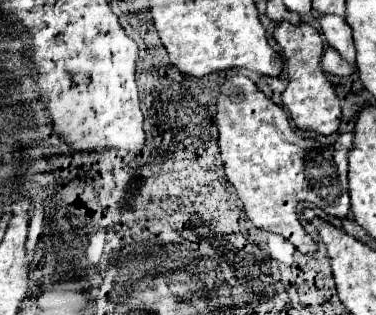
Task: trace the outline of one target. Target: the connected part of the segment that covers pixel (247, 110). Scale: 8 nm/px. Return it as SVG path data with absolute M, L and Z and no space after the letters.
M242 74L226 78L226 82L220 86L220 94L216 100L216 124L218 124L218 148L220 148L220 158L224 160L224 172L230 184L236 188L238 198L244 202L244 212L250 218L250 222L260 230L284 236L300 252L316 252L316 244L304 232L300 220L296 218L296 202L306 200L324 208L326 212L336 210L334 214L338 218L344 218L348 214L350 198L348 198L346 152L350 150L352 134L340 134L338 140L332 144L326 144L324 136L300 138L300 134L290 126L290 120L284 114L284 110L276 106L268 96L264 96L256 88L256 84Z

